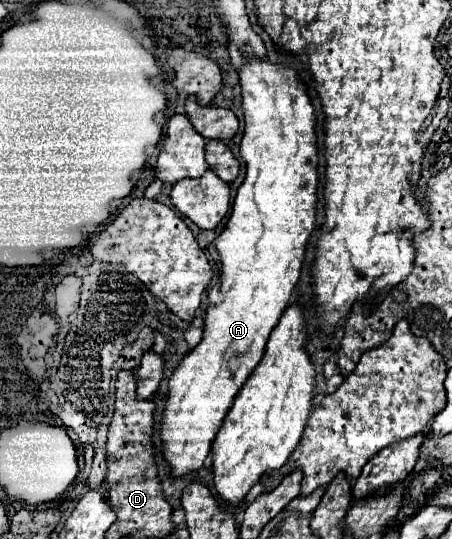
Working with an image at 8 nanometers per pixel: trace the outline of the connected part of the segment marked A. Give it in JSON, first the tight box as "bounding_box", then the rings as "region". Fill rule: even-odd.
{"bounding_box":[160,58,318,478],"region":[[[250,58],[240,68],[242,110],[246,118],[246,130],[240,144],[240,154],[246,162],[246,178],[238,188],[232,214],[222,234],[208,246],[210,256],[222,266],[220,288],[216,284],[208,290],[208,306],[204,314],[204,334],[198,346],[194,346],[178,364],[168,380],[168,400],[160,422],[160,452],[170,464],[172,476],[182,478],[198,472],[210,452],[212,438],[218,432],[224,416],[232,408],[240,386],[258,366],[268,336],[278,324],[282,312],[288,306],[290,294],[298,282],[306,242],[314,230],[316,216],[316,188],[318,188],[318,156],[316,156],[316,132],[314,132],[314,108],[306,94],[306,86],[300,82],[294,70],[282,68],[268,60]],[[230,358],[240,358],[236,370],[230,370]]]}

